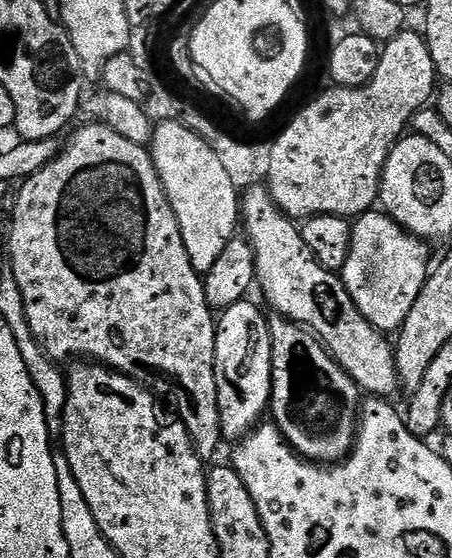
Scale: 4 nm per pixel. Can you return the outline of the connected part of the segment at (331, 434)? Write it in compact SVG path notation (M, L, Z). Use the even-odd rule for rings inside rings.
M273 316L269 318L269 331L273 345L273 391L269 397L272 425L279 428L290 448L305 461L318 464L344 462L357 441L357 385L320 341L297 323Z

